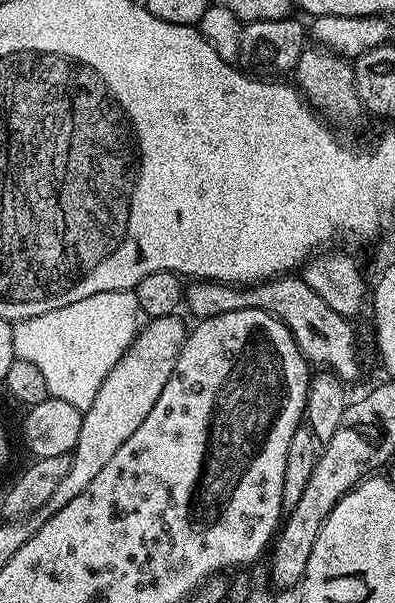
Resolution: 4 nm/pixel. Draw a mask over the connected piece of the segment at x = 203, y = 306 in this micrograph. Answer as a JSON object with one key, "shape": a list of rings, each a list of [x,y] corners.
{"shape":[[[297,274],[266,280],[263,284],[234,286],[216,282],[193,282],[184,289],[183,300],[196,319],[215,317],[239,309],[263,309],[284,322],[291,330],[296,345],[306,360],[319,368],[333,372],[343,382],[350,382],[359,374],[359,358],[352,324],[328,306],[307,282]]]}

